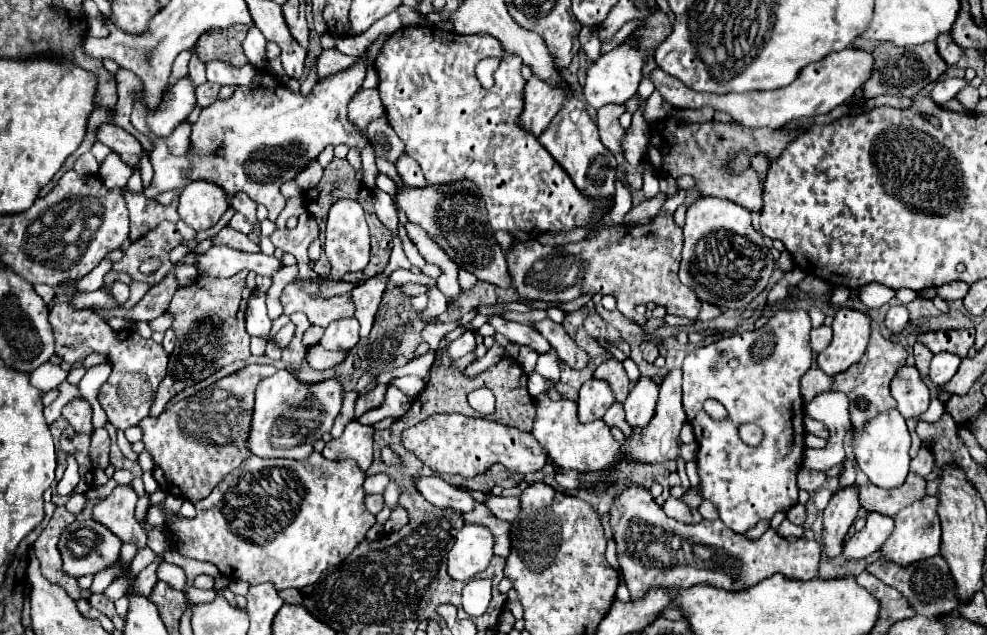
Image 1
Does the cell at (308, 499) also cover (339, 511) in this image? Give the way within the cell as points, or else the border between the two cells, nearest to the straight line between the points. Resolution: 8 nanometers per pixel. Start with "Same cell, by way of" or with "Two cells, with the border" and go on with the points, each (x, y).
Same cell, by way of (343, 507)

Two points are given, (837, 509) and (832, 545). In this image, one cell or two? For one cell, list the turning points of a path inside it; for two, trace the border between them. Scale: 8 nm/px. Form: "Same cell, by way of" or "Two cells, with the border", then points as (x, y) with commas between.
Same cell, by way of (833, 527)

